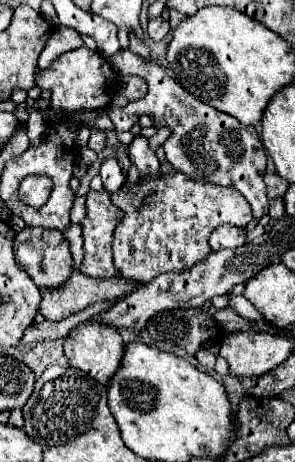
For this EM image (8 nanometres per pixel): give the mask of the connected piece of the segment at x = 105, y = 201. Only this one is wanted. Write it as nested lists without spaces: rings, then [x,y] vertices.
[[[90,191],[86,195],[86,217],[82,221],[82,233],[84,233],[84,261],[80,265],[80,273],[88,277],[116,277],[118,269],[114,267],[112,261],[112,239],[114,239],[114,229],[120,223],[124,213],[112,203],[108,191]]]

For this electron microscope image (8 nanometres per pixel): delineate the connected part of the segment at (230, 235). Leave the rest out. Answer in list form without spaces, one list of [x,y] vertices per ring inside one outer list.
[[[220,225],[210,233],[208,243],[210,243],[212,251],[240,247],[246,243],[246,231],[242,227],[234,227],[234,225]]]

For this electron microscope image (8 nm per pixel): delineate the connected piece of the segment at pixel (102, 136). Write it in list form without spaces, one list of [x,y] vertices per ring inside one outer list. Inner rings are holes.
[[[90,127],[90,141],[88,141],[88,147],[96,153],[104,151],[106,149],[106,133],[96,129],[96,127]]]

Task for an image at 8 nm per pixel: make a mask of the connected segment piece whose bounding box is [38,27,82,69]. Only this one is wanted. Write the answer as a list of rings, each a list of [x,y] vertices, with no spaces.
[[[58,27],[54,31],[54,35],[48,39],[48,45],[44,47],[42,55],[40,55],[40,61],[38,61],[38,67],[40,69],[46,69],[50,67],[50,63],[60,57],[62,53],[66,51],[72,51],[72,49],[78,49],[82,47],[82,39],[80,39],[80,33],[72,31],[70,27]]]

